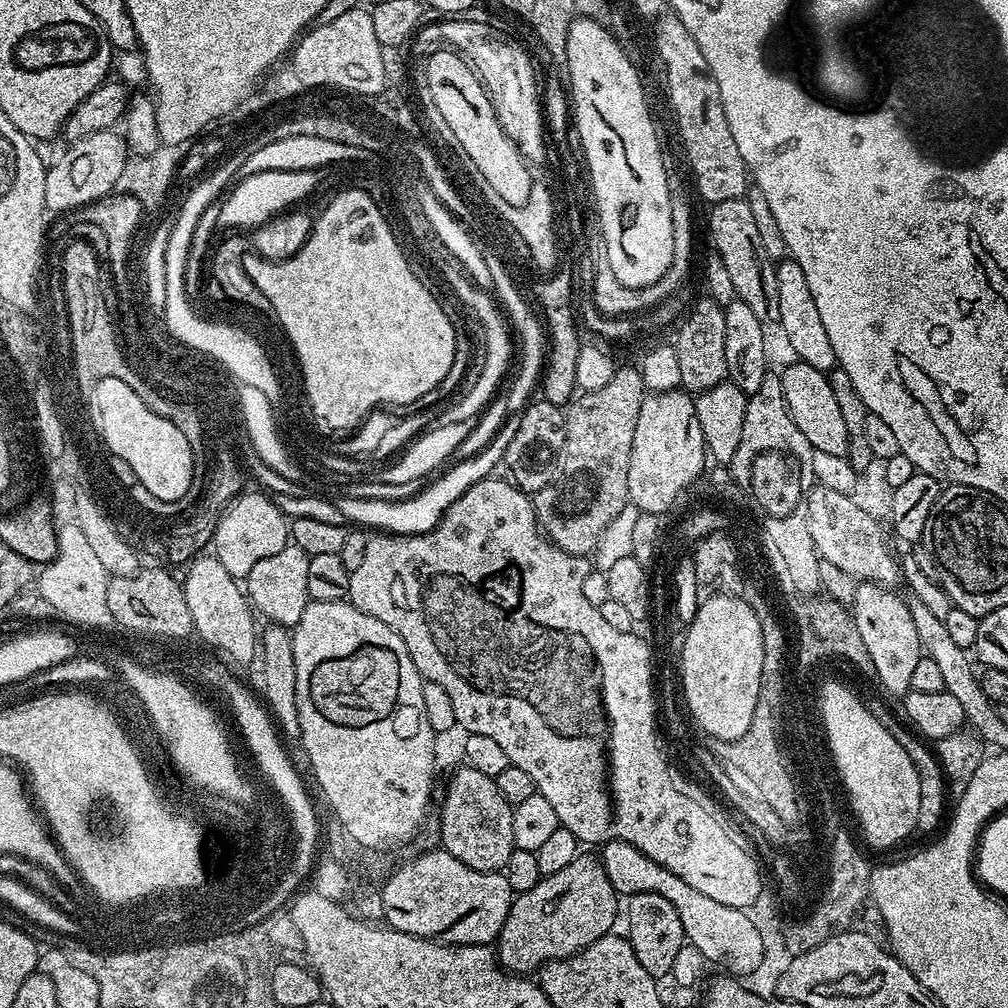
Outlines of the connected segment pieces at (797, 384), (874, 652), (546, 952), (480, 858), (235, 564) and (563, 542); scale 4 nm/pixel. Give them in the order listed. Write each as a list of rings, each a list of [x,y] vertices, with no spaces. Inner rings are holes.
[[[792,362],[785,372],[779,373],[782,382],[782,394],[786,394],[786,402],[790,410],[790,418],[794,418],[794,426],[802,430],[806,442],[810,442],[813,452],[836,454],[847,457],[848,431],[844,425],[838,401],[834,398],[834,390],[830,390],[830,382],[825,373],[814,370],[814,366]]]
[[[871,582],[856,584],[856,593],[850,605],[858,634],[862,634],[862,643],[866,646],[876,671],[875,679],[896,698],[903,697],[910,689],[910,677],[914,666],[922,655],[920,649],[920,628],[908,609],[908,604],[900,596],[892,593],[891,587]]]
[[[578,854],[569,866],[556,874],[541,876],[532,890],[526,890],[513,899],[512,909],[508,911],[498,937],[498,960],[507,971],[513,974],[535,973],[545,962],[572,956],[613,931],[612,926],[620,916],[619,893],[614,890],[601,861],[595,855],[584,855]]]
[[[460,766],[444,792],[444,805],[440,808],[440,840],[444,843],[441,844],[443,851],[458,858],[458,862],[466,862],[470,870],[504,870],[516,848],[512,810],[513,805],[502,798],[493,777]]]
[[[241,491],[235,499],[223,507],[220,519],[216,521],[216,531],[210,537],[214,554],[226,570],[237,578],[246,578],[250,570],[254,570],[262,558],[270,558],[270,554],[278,554],[290,543],[290,520],[284,517],[284,512],[275,504],[271,495],[263,491]]]
[[[620,366],[617,367],[614,378],[606,382],[606,386],[577,395],[567,405],[564,418],[564,449],[560,455],[560,466],[556,469],[556,479],[531,497],[536,519],[544,535],[562,550],[583,557],[594,553],[606,528],[612,520],[620,516],[624,506],[629,503],[626,466],[630,464],[634,422],[638,420],[638,410],[645,395],[644,379],[639,367]]]

